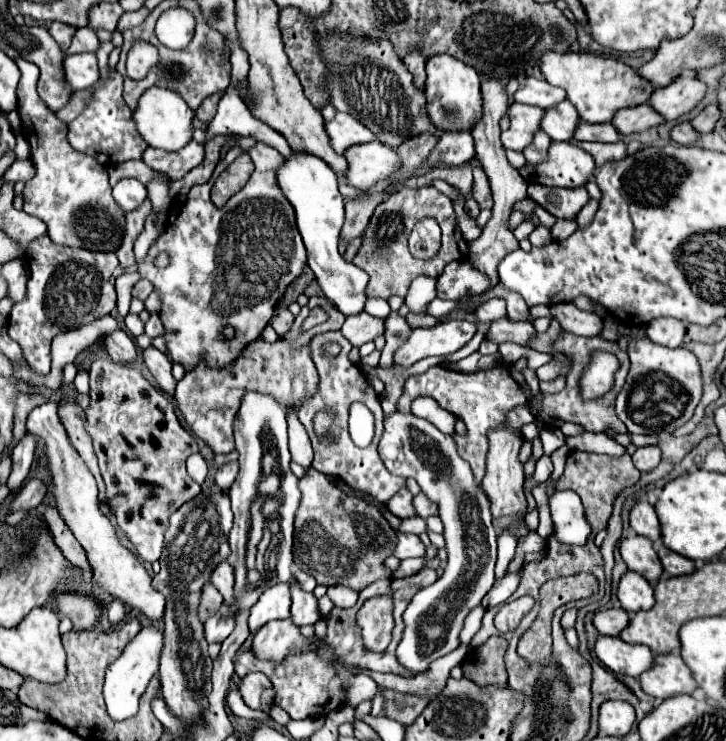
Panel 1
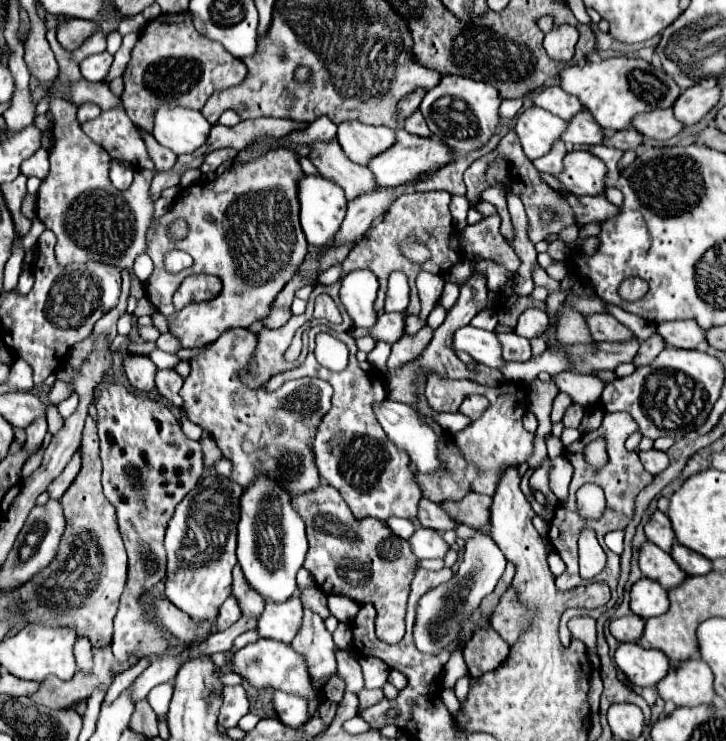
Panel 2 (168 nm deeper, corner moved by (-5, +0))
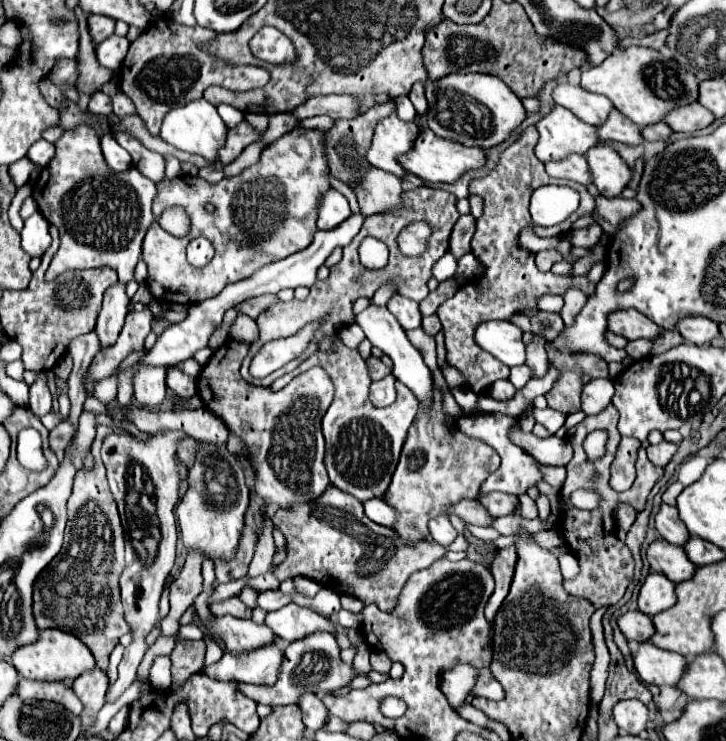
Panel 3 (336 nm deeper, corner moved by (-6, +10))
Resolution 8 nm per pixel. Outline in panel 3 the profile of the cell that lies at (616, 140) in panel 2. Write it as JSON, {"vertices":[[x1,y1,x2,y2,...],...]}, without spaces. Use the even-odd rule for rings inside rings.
{"vertices":[[658,122,658,124,642,128,644,140,666,140,670,134,672,134,672,130,664,122]]}

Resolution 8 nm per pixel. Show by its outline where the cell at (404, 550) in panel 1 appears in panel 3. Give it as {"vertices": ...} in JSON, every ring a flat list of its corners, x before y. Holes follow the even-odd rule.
{"vertices":[[444,514,432,518,432,520,428,522,428,528,430,528,432,540,438,542,438,544,444,546,444,548,448,548,448,546,454,542,454,538,456,538,456,530,452,528,448,516,444,516]]}

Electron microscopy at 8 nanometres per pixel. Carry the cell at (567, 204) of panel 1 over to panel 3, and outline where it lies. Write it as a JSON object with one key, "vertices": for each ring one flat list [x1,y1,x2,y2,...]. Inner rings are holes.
{"vertices":[[596,196,596,208,592,212,592,218,604,228,606,234,614,234,622,220,634,216,640,210,640,204,636,200,626,200,622,196,606,198]]}

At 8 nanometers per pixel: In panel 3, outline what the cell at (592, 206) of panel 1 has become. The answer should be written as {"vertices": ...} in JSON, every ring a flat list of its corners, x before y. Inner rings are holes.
{"vertices":[[596,222,590,224,590,226,586,226,586,228,582,228,582,230,568,232,570,244,572,246,582,246,582,248,592,248,600,240,600,236,602,236,602,228]]}

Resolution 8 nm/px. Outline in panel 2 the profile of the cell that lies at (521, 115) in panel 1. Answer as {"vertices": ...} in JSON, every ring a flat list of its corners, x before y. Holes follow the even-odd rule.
{"vertices":[[537,106,523,112,515,128,515,132,521,138,523,152,529,160,537,160,545,156,565,130,567,130,567,122,563,122,553,114,547,114,547,110]]}

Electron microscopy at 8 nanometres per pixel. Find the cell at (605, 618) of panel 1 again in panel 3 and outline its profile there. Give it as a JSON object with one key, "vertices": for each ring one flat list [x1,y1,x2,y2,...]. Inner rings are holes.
{"vertices":[[628,610,618,618,618,626,622,634,632,642,646,642,654,634,652,620,640,610]]}

